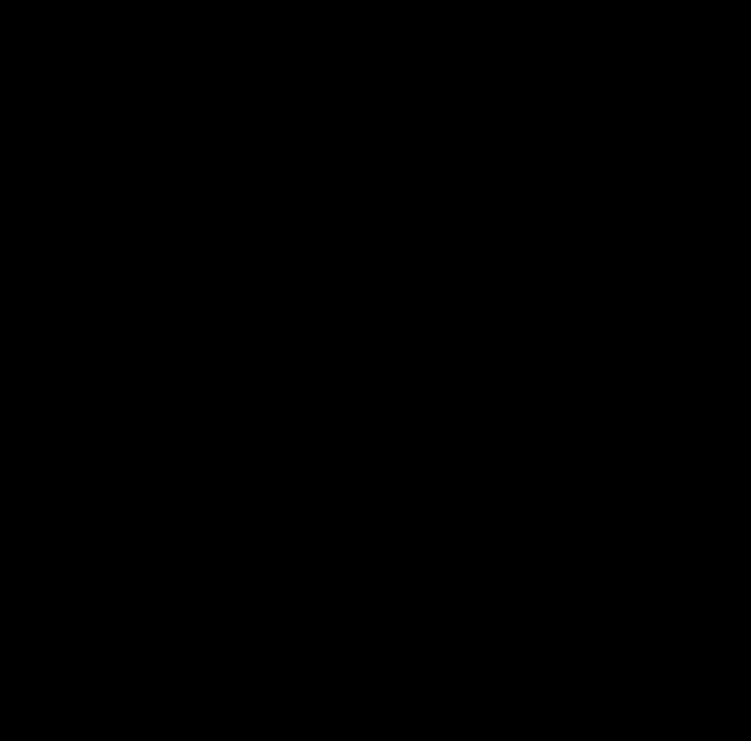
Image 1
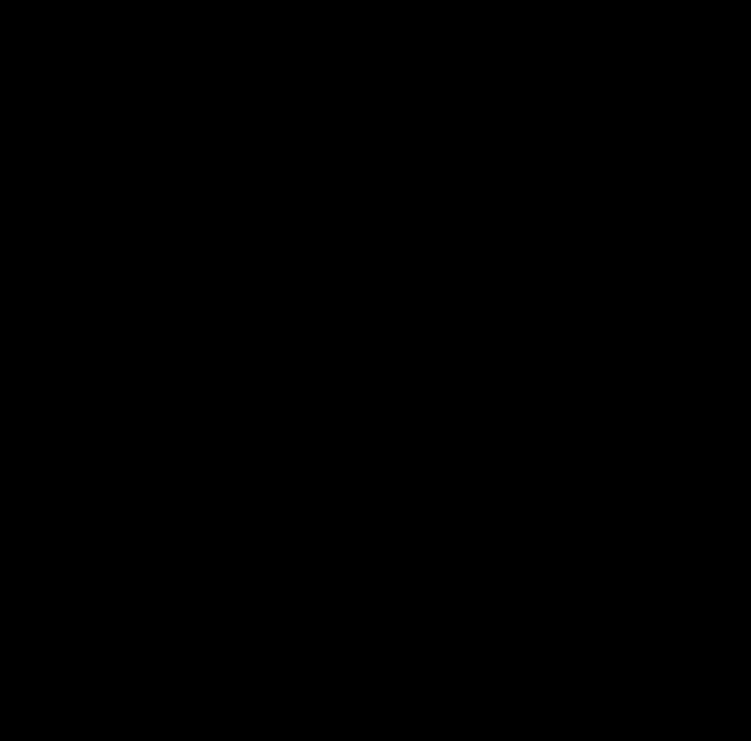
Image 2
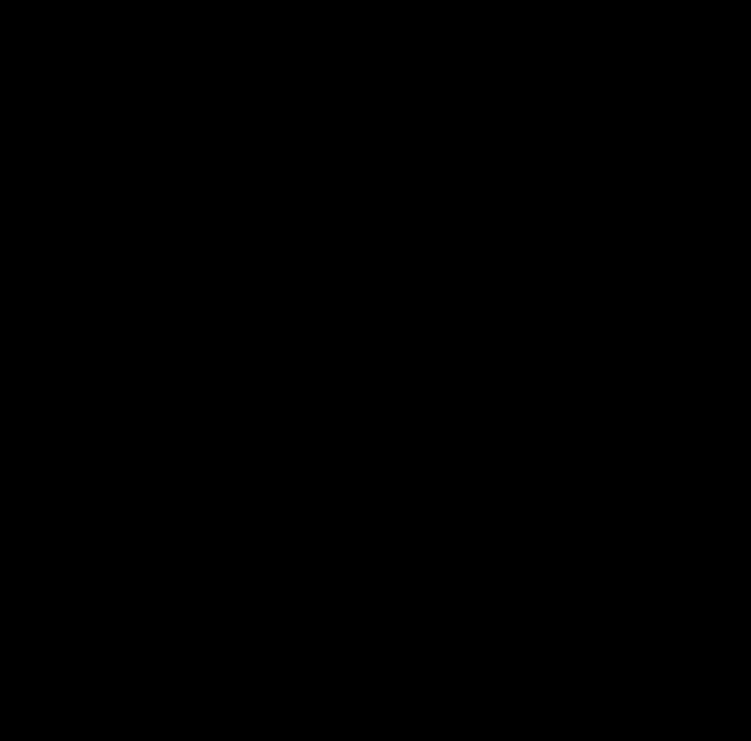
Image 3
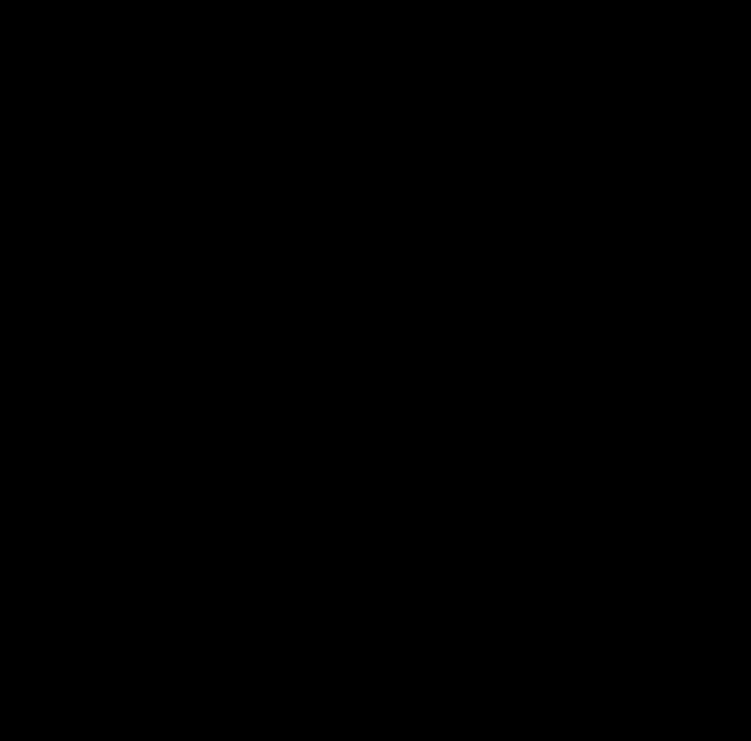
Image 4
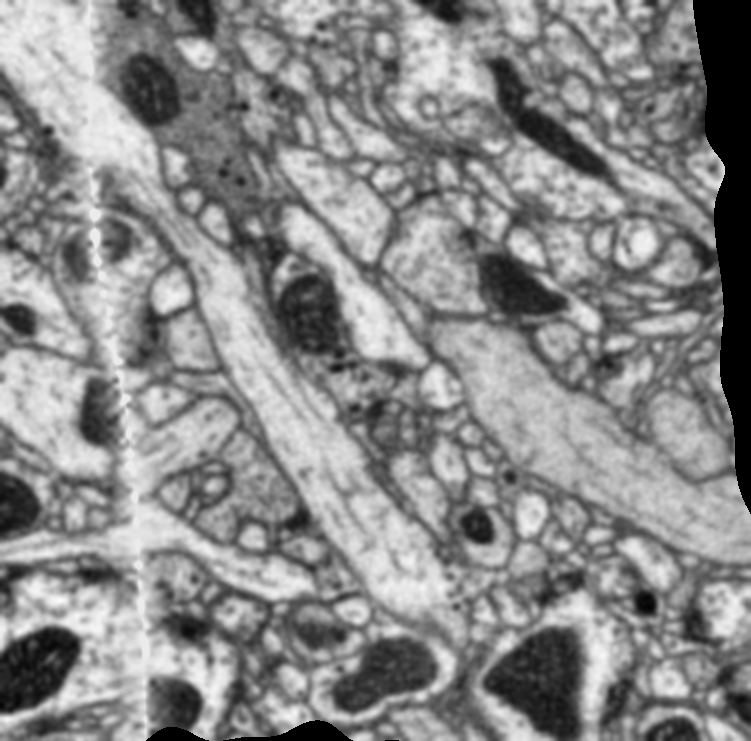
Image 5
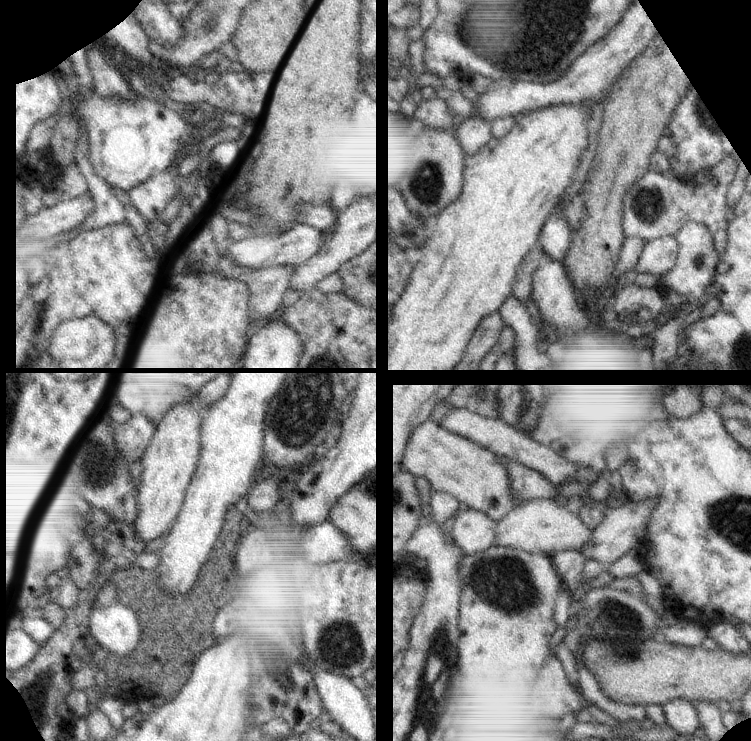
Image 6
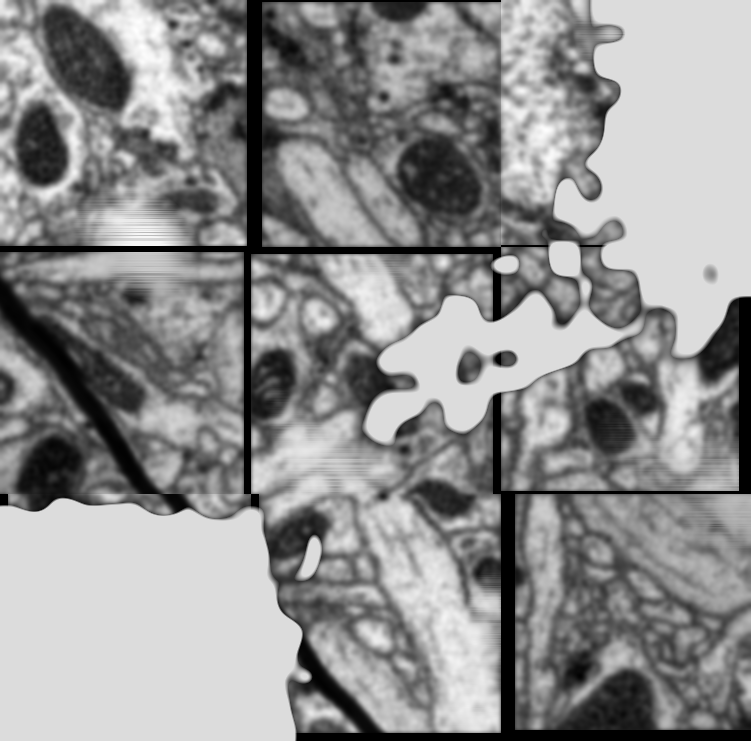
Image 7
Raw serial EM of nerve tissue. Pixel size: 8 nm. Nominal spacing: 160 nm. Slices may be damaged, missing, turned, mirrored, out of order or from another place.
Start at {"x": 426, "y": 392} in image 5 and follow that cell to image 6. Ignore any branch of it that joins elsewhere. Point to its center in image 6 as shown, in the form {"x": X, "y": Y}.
{"x": 294, "y": 245}

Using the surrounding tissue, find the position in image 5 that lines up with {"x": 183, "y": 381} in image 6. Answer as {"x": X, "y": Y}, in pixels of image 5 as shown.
{"x": 380, "y": 229}

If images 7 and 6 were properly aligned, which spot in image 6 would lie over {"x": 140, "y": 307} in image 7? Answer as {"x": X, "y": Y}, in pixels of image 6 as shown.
{"x": 361, "y": 639}

